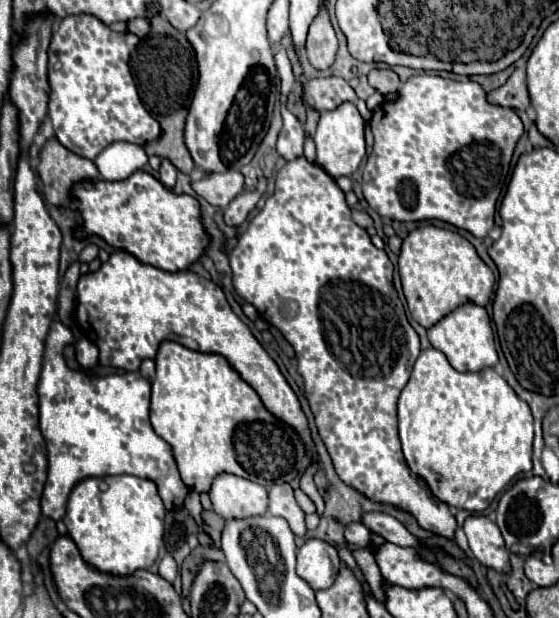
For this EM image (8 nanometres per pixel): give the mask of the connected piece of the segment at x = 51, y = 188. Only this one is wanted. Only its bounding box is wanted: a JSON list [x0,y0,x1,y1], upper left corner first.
[36,137,98,205]

